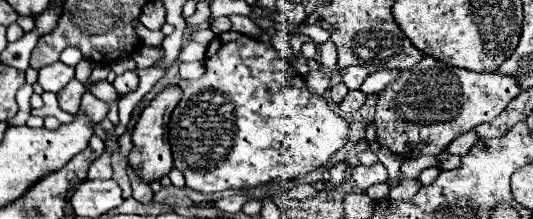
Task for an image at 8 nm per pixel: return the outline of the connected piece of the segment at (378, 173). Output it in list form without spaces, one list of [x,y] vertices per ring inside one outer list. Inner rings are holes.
[[[376,162],[374,166],[356,166],[356,168],[350,168],[350,178],[352,178],[352,182],[360,190],[366,190],[372,184],[386,182],[388,172],[386,172],[386,168],[384,168],[382,162]]]

